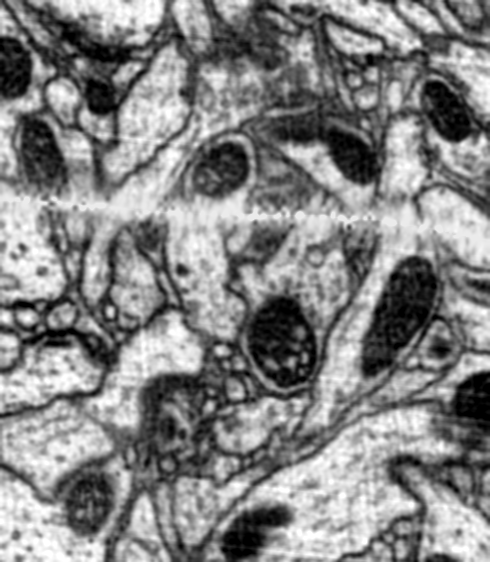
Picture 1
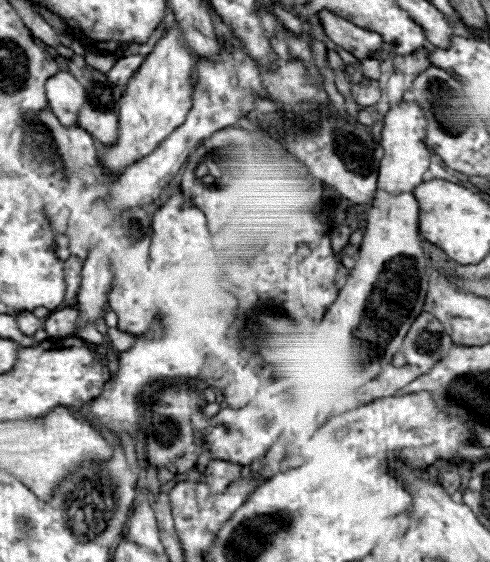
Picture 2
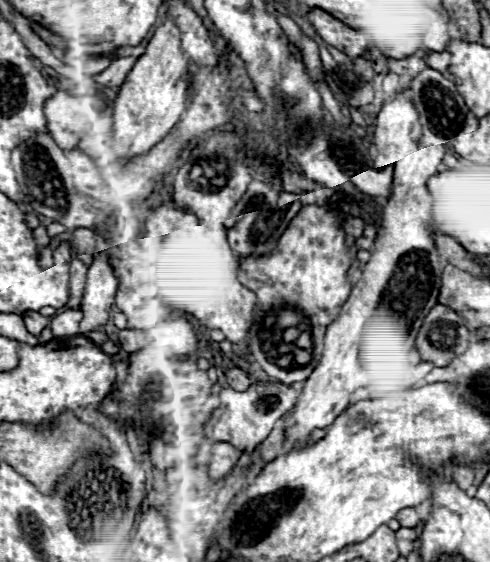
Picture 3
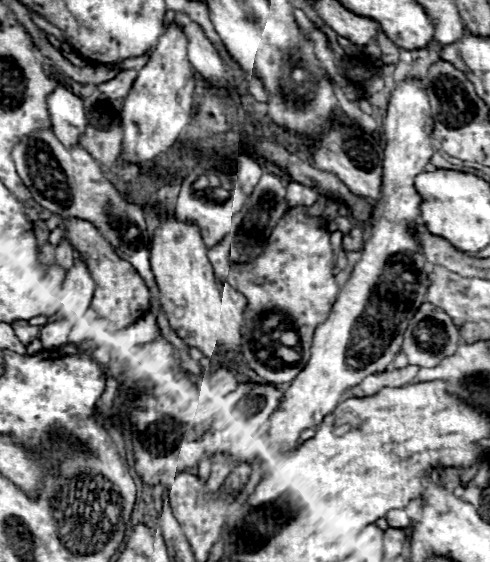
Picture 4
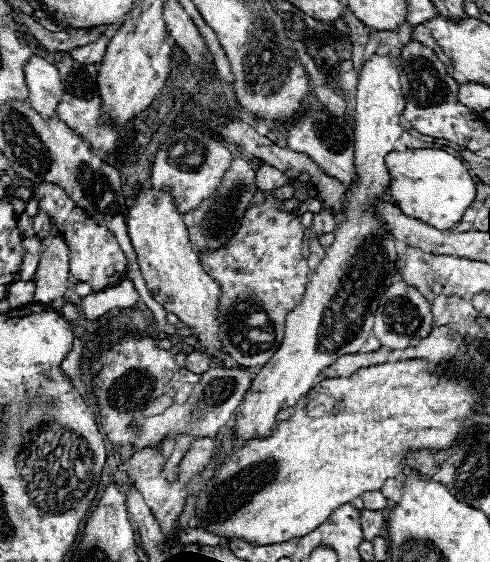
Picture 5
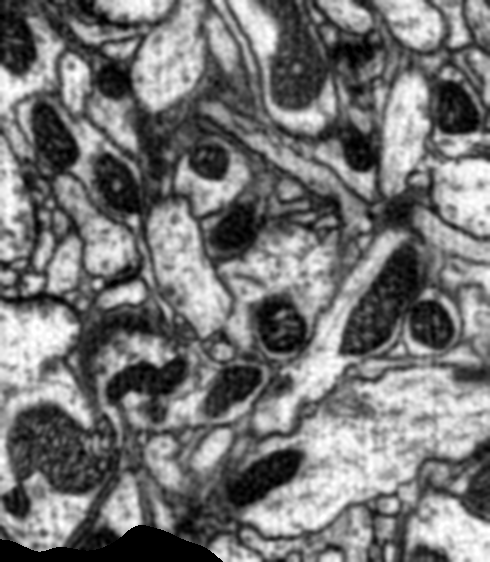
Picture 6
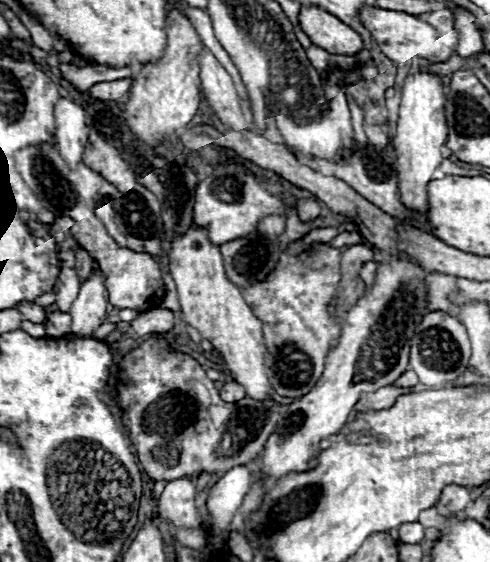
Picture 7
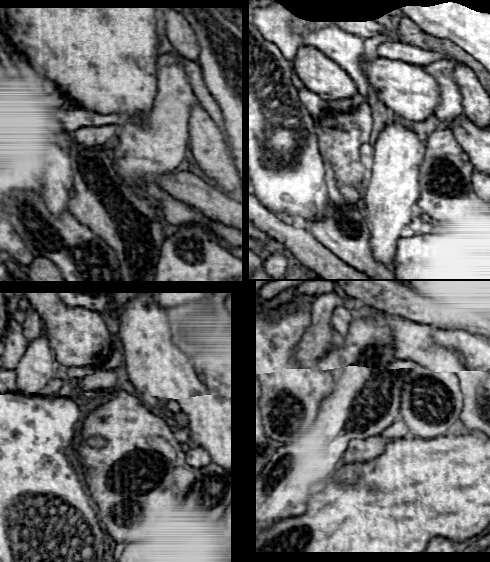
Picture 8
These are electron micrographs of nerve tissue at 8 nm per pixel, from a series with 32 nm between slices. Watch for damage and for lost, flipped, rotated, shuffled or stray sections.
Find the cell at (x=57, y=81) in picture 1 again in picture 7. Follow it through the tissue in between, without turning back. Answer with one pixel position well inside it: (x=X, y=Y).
(x=72, y=132)

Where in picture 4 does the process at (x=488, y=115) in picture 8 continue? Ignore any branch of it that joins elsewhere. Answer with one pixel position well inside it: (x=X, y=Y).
(x=472, y=5)

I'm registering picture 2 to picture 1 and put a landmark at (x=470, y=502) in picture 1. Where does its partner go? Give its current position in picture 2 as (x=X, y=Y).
(x=458, y=495)

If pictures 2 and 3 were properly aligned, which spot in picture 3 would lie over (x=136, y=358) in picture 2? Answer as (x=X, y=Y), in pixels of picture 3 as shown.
(x=146, y=356)

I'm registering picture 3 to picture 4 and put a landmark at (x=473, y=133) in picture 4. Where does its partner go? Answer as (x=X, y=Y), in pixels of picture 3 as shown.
(x=485, y=134)

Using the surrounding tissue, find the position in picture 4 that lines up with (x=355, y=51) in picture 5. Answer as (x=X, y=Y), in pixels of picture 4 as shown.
(x=385, y=71)

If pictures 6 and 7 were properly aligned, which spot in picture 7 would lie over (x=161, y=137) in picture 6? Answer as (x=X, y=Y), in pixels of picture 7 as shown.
(x=177, y=165)

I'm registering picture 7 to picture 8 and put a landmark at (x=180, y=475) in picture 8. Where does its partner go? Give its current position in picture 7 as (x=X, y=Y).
(x=214, y=413)

